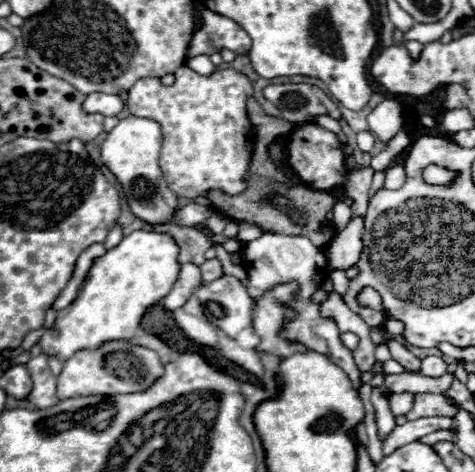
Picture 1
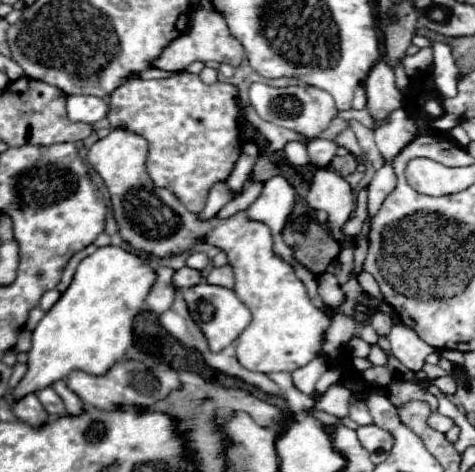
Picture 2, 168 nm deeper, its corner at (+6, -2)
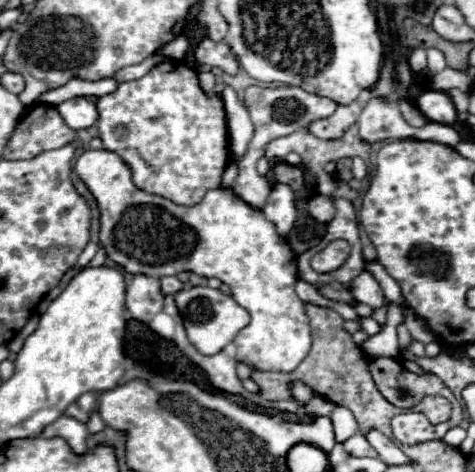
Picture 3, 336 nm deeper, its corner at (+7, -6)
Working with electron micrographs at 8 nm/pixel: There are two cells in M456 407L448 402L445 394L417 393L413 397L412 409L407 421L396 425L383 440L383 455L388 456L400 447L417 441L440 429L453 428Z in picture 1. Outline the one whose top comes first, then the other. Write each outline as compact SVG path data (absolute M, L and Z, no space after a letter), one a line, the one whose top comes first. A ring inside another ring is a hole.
M425 392L414 394L412 409L406 417L410 421L437 416L454 418L456 412L456 407L448 402L445 394Z
M444 416L407 420L403 425L396 425L385 436L383 440L383 455L388 456L396 452L400 447L424 438L424 436L433 433L433 431L453 427L453 418Z

